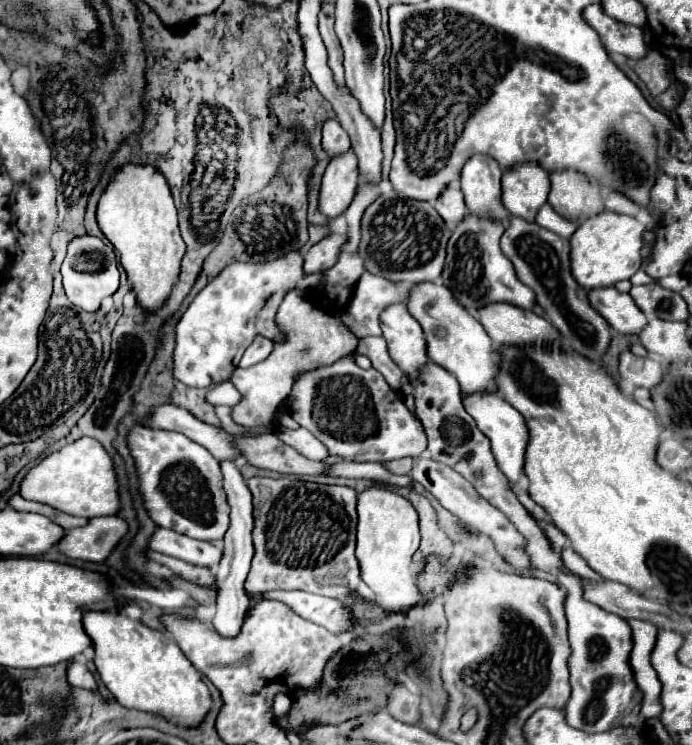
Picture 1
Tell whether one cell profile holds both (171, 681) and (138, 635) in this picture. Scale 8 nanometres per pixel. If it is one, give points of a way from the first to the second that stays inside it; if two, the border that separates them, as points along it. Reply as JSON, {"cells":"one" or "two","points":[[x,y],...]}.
{"cells":"one","points":[[146,665]]}

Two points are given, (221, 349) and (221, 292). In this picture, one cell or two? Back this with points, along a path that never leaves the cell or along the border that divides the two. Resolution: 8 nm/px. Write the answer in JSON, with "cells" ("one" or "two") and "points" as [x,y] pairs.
{"cells":"one","points":[[223,320]]}

